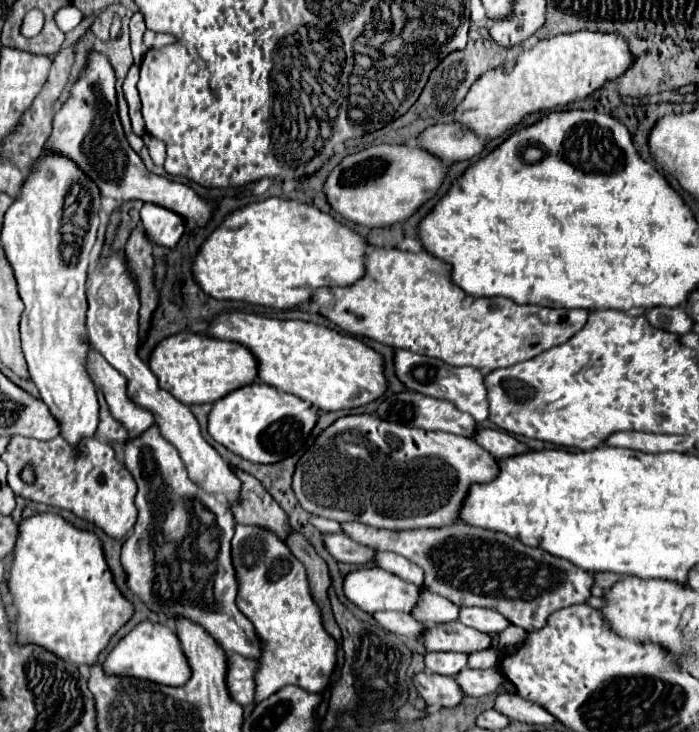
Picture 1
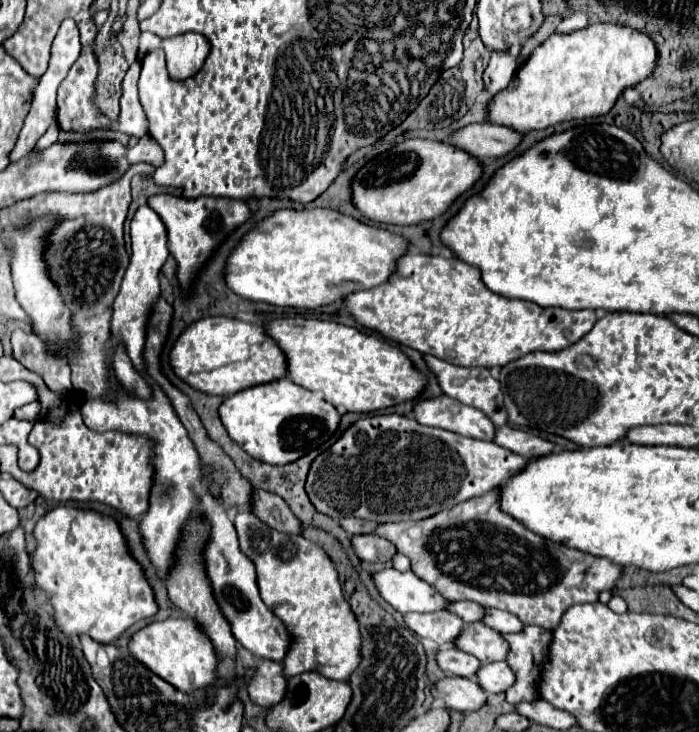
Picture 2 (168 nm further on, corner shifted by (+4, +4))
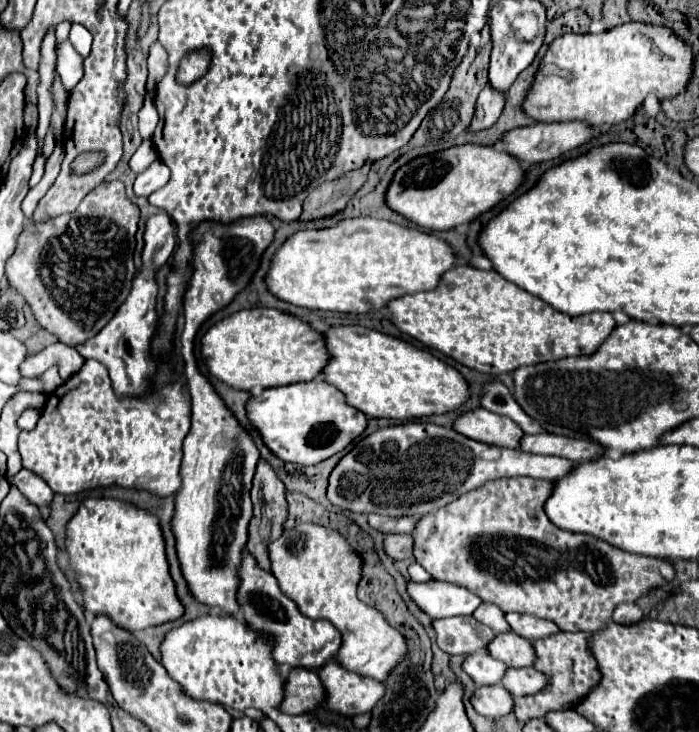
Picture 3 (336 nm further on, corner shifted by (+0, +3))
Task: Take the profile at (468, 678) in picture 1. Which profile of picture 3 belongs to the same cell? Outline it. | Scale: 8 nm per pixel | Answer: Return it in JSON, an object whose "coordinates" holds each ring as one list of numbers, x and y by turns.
{"coordinates":[[522,667,522,669,508,669,504,673,502,687,512,693,512,697,518,695,534,695,546,685,546,677,538,673,534,667]]}

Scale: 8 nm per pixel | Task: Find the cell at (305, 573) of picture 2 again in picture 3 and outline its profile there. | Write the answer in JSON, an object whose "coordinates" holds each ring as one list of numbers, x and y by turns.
{"coordinates":[[298,525,286,529,280,539,272,541,268,545,268,555,280,591,298,605,300,613,310,619,332,621,332,625,340,629,342,645,336,653,336,663,348,671,384,681,388,671,406,655,406,641,400,631,384,621,378,609,368,607,356,597,362,565,356,551,332,529,320,525]]}

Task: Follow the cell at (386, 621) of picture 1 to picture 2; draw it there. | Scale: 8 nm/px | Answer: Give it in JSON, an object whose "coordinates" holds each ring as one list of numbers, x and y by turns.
{"coordinates":[[452,612,406,614,406,626,420,638,432,638,436,644,454,644,464,630,464,620]]}

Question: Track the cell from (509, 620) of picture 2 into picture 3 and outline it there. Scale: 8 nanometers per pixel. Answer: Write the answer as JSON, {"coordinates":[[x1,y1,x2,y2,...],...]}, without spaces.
{"coordinates":[[506,613,506,621,514,633,528,639,540,639,540,637,558,633,558,627,552,621,544,621,532,615,524,615,524,613]]}

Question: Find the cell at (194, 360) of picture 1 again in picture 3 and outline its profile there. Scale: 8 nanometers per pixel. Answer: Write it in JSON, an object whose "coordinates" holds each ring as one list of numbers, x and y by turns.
{"coordinates":[[262,307,232,313,212,325,200,341,200,355,210,375,240,391,310,381,320,377,328,363,328,353,318,331,292,315]]}

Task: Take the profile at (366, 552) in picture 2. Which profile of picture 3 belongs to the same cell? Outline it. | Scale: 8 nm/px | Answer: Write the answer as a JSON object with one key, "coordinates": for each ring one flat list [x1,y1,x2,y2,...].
{"coordinates":[[386,535,384,537,384,553,394,561,412,557,412,537,408,537,408,535]]}

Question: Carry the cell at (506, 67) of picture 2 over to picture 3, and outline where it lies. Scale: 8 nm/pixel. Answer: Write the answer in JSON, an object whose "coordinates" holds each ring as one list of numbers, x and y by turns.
{"coordinates":[[488,83,484,87,484,91,480,91,480,97,476,103,476,113,470,123,470,131,480,131,480,129,494,125,496,119,500,117,502,109,504,109,504,93,492,89,492,85]]}

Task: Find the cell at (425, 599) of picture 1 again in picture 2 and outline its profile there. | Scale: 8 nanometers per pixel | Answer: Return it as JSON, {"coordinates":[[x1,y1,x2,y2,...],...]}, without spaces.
{"coordinates":[[464,600,464,602,452,602,448,606,448,610,460,614,468,624,472,624,472,622,480,622,484,618,486,608,482,604,478,604,478,602,466,602]]}

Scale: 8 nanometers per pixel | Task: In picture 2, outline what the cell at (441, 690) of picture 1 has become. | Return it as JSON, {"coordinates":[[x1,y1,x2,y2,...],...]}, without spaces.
{"coordinates":[[444,678,436,682,436,696,446,702,450,710,474,712,488,700,488,692,472,678]]}

